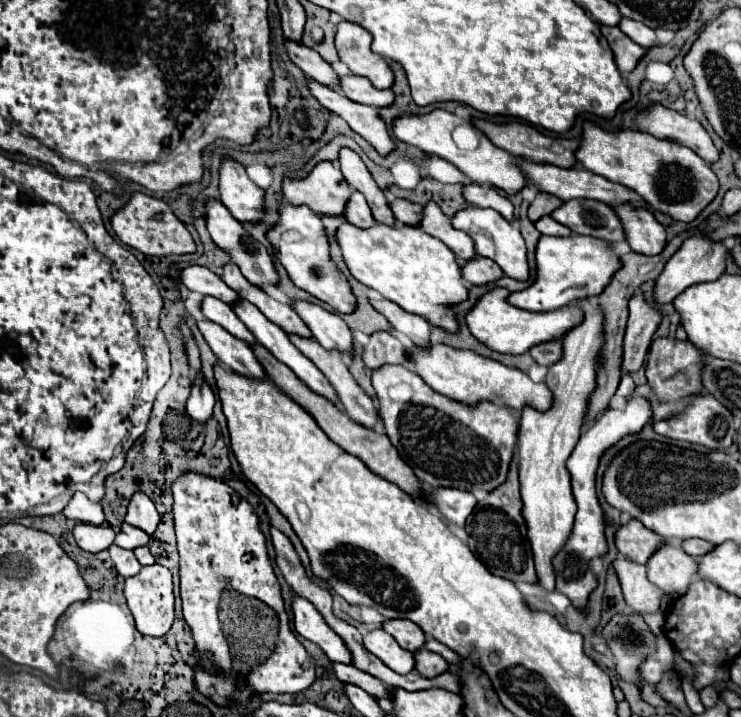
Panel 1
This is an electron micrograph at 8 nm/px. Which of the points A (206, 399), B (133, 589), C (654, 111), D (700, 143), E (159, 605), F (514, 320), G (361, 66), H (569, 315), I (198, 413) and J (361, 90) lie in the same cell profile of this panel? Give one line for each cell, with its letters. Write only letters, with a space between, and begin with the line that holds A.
A I
B E
C D
F H
G
J

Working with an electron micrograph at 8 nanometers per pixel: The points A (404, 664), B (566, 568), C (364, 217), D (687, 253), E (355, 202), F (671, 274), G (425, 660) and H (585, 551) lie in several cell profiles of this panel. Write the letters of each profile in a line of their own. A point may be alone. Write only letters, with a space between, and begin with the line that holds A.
A
B H
C E
D F
G

